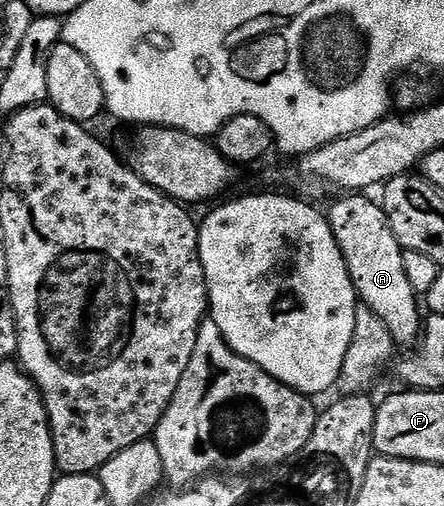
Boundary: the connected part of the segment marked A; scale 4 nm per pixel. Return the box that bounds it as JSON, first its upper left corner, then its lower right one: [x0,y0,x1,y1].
[326,195,422,346]

